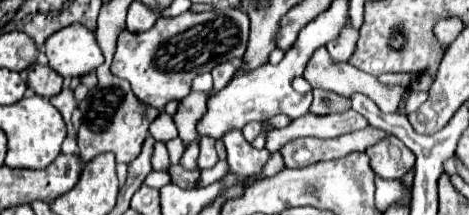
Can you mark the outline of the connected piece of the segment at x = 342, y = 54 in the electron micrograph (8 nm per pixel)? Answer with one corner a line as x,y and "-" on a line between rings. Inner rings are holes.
347,23
347,27
341,31
341,35
335,39
335,43
327,45
327,51
331,53
331,57
335,61
347,61
353,55
353,51
355,51
357,37
359,37
359,33
355,33
351,29
351,25

